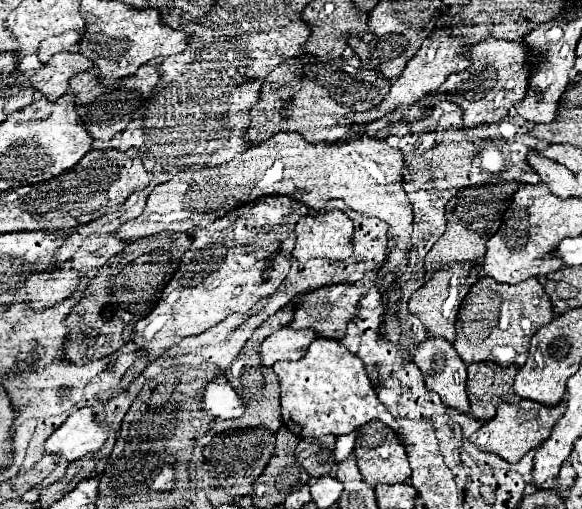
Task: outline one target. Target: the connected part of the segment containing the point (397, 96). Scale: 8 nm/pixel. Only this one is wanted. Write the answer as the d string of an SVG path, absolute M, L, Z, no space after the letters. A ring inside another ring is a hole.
M444 30L434 32L430 38L424 40L424 44L422 44L422 48L418 50L418 54L406 64L406 68L400 72L400 76L392 82L388 96L386 96L376 108L364 112L364 120L362 120L362 122L368 124L368 120L378 120L378 118L382 118L386 112L396 110L396 108L402 106L402 104L414 104L414 102L424 100L426 94L430 94L432 90L438 90L438 86L446 80L448 74L452 74L452 72L462 72L462 70L466 70L466 68L470 66L470 60L464 56L464 52L466 52L466 48L462 46L462 40L452 38L452 36L450 36L448 32L444 32Z

